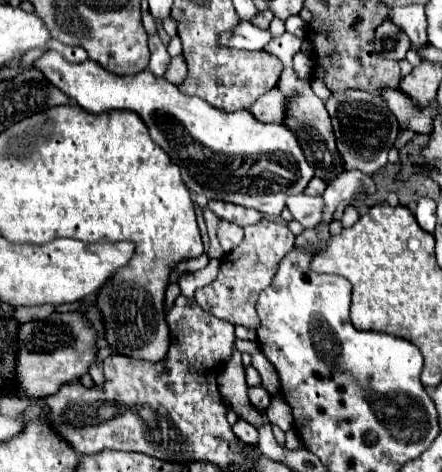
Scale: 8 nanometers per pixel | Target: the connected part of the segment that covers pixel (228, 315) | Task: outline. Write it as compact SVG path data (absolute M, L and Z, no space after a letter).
M262 220L262 224L246 226L244 240L240 242L240 246L224 254L216 280L196 290L194 296L196 302L216 318L232 322L234 326L240 324L248 330L256 330L260 326L256 314L256 298L264 288L272 284L278 264L292 248L294 248L294 234L290 232L288 226L276 224L276 220Z

